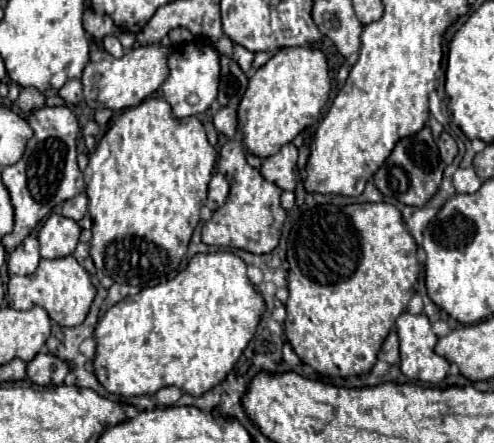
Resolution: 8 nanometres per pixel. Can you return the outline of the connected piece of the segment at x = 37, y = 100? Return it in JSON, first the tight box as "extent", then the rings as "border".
{"extent":[15,88,45,114],"border":[[[23,88],[19,98],[17,98],[17,102],[15,102],[15,106],[23,114],[31,114],[33,110],[43,108],[43,104],[45,104],[45,96],[39,90],[35,90],[35,88]]]}

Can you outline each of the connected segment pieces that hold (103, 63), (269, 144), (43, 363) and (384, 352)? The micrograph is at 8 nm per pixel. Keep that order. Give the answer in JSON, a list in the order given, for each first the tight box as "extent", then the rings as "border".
[{"extent":[81,44,173,110],"border":[[[163,44],[137,46],[137,48],[129,50],[123,58],[113,58],[105,50],[93,50],[91,60],[81,76],[87,106],[93,110],[97,110],[97,106],[105,106],[111,110],[123,110],[129,106],[137,106],[147,96],[157,92],[161,88],[161,84],[167,80],[167,76],[169,76],[167,60],[169,60],[171,52],[173,52],[173,48],[163,46]]]},{"extent":[239,48,331,158],"border":[[[281,48],[267,64],[255,70],[239,104],[239,130],[243,132],[245,148],[261,158],[273,156],[299,132],[319,124],[321,110],[329,100],[329,92],[331,78],[327,58],[321,48]]]},{"extent":[27,354,69,386],"border":[[[37,354],[27,364],[27,378],[33,384],[41,386],[59,386],[63,384],[63,378],[67,374],[69,374],[69,364],[51,354]]]},{"extent":[379,330,399,364],"border":[[[395,330],[389,332],[387,340],[383,342],[383,348],[379,352],[379,360],[387,362],[387,364],[399,364],[399,340],[397,340],[397,334]]]}]

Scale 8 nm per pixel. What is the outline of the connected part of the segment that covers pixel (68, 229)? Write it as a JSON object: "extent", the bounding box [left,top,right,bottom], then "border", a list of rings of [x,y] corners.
{"extent":[37,214,81,258],"border":[[[51,214],[37,238],[41,244],[41,258],[63,258],[71,256],[79,242],[81,228],[75,220],[63,218],[59,214]]]}

